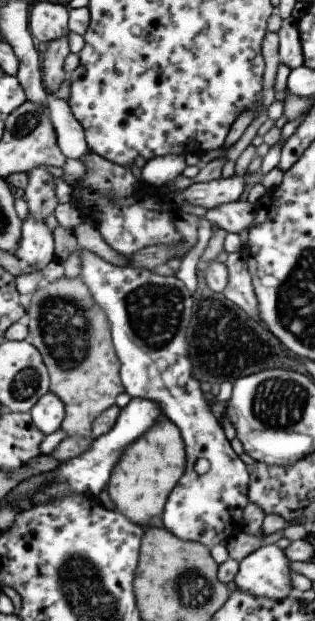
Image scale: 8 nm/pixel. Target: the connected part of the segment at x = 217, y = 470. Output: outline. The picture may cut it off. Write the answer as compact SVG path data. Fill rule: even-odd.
M80 249L83 270L81 276L88 284L94 299L108 314L113 332L113 342L121 358L121 378L124 392L131 398L146 398L160 406L160 411L178 429L181 429L185 440L186 469L176 487L165 501L165 512L161 521L164 527L177 538L198 542L211 548L213 545L224 544L226 541L242 531L247 501L247 483L249 480L248 467L238 458L226 440L221 425L209 410L209 404L204 400L202 384L190 377L190 363L186 355L188 341L184 337L184 327L188 325L188 317L192 315L190 309L191 294L186 290L181 280L176 276L163 276L154 271L130 266L116 266L104 261L102 257L90 251ZM203 457L209 463L209 469L202 475L194 471L194 461Z

